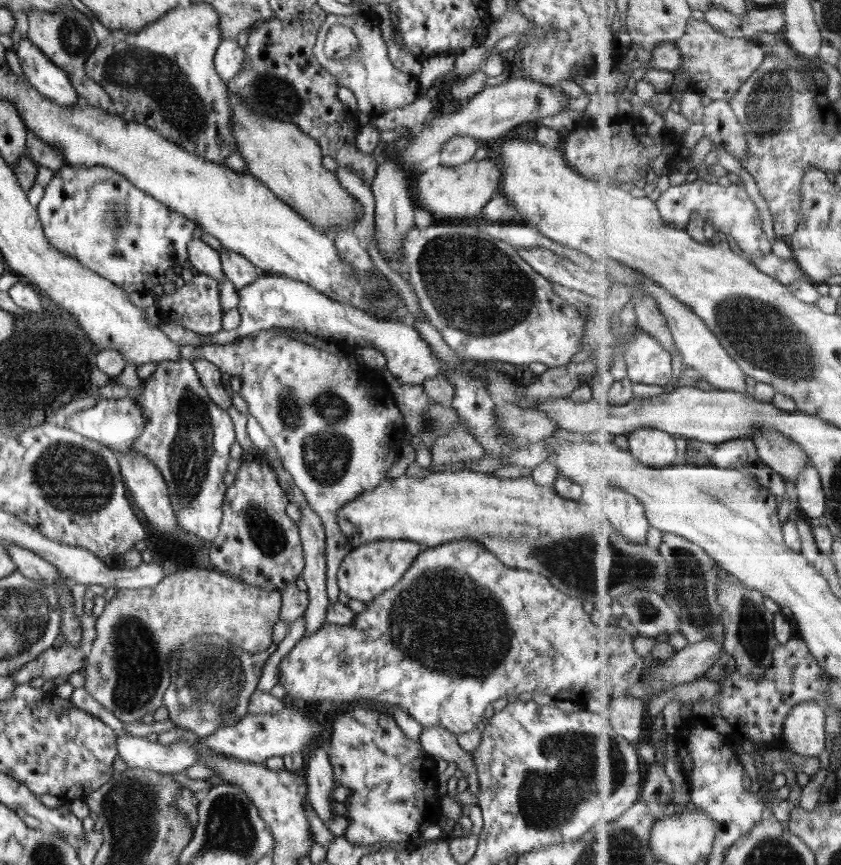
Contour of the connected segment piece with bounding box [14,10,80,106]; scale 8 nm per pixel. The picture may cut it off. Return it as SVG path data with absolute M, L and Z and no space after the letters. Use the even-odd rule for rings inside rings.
M26 11L14 12L14 19L16 19L16 26L21 37L15 53L28 82L40 91L40 94L52 99L52 102L60 106L76 105L80 102L64 70L60 70L56 64L48 60L48 57L28 40Z

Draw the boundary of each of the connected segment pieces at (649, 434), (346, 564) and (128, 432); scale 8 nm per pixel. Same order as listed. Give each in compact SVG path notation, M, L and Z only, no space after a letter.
M648 427L632 431L623 441L647 465L668 468L680 458L676 437L667 430Z
M382 539L354 547L352 552L340 562L336 572L336 584L339 592L344 592L350 599L370 602L379 594L393 587L410 568L412 561L420 555L424 546L410 540Z
M130 398L124 400L100 399L97 403L84 410L77 411L66 420L66 427L75 430L86 438L101 442L110 450L119 454L130 449L130 444L144 430L144 409L136 405Z

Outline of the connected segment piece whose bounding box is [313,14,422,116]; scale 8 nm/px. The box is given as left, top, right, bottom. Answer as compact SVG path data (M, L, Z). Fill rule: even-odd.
M327 15L320 27L320 31L318 31L318 38L313 48L313 54L318 59L318 62L330 74L333 74L340 87L344 86L344 88L348 88L348 90L354 93L357 100L357 111L368 112L369 115L374 114L376 116L388 112L388 110L412 104L422 93L420 92L420 85L418 85L416 75L403 73L392 65L392 62L388 58L388 52L386 52L387 47L384 44L384 39L364 38L366 36L366 28L368 28L366 24L368 24L366 20L358 20L358 34L362 38L362 44L364 44L366 52L358 52L358 49L356 49L356 51L352 51L350 56L342 59L331 59L325 53L325 42L328 31L333 25L342 25L350 28L354 36L356 36L356 20L352 20L352 15ZM382 48L384 48L384 52L380 52Z

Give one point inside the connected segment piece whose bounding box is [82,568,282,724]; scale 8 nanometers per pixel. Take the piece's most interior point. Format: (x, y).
(127, 671)

